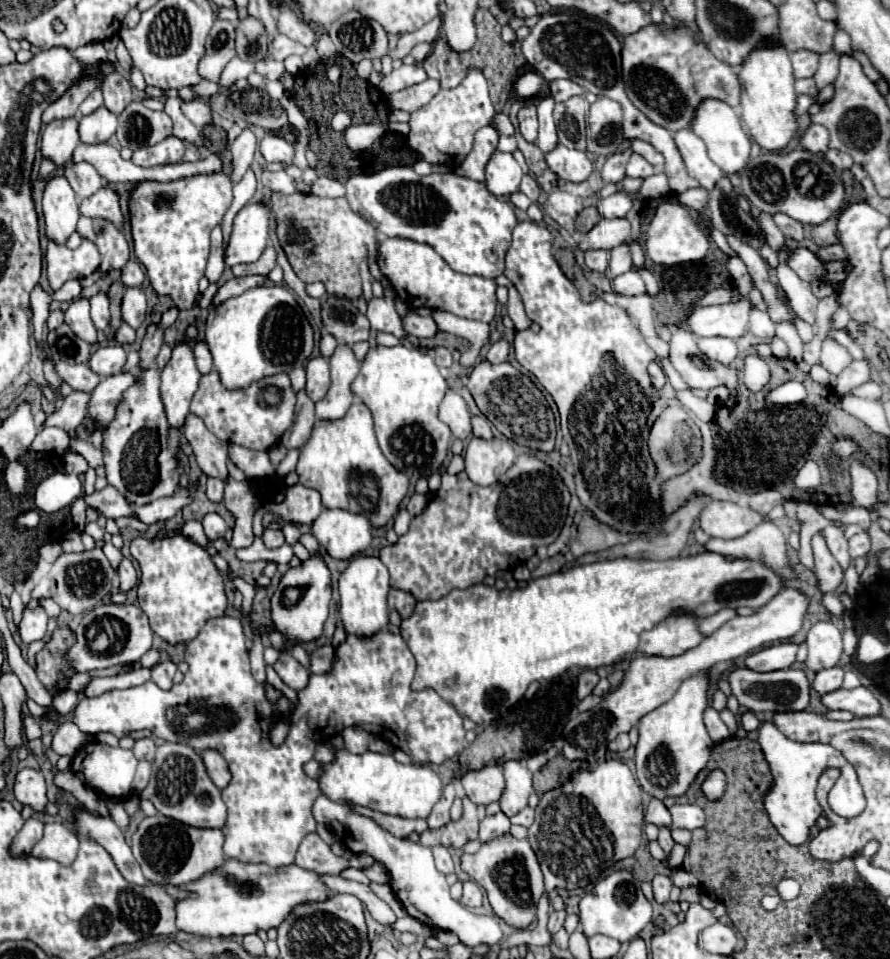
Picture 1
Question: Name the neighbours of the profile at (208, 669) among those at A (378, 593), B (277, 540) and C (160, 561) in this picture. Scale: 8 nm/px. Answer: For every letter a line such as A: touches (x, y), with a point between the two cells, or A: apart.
A: touches (367, 637)
B: apart
C: touches (202, 627)

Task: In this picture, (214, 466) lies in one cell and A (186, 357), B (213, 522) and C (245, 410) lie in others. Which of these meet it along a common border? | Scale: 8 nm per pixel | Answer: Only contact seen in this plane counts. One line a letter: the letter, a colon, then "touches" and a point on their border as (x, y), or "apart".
A: touches (185, 420)
B: apart
C: touches (208, 428)

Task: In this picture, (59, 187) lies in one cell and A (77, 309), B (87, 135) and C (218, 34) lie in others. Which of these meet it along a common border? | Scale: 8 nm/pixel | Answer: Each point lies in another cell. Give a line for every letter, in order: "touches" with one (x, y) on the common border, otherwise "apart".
A: apart
B: apart
C: apart

